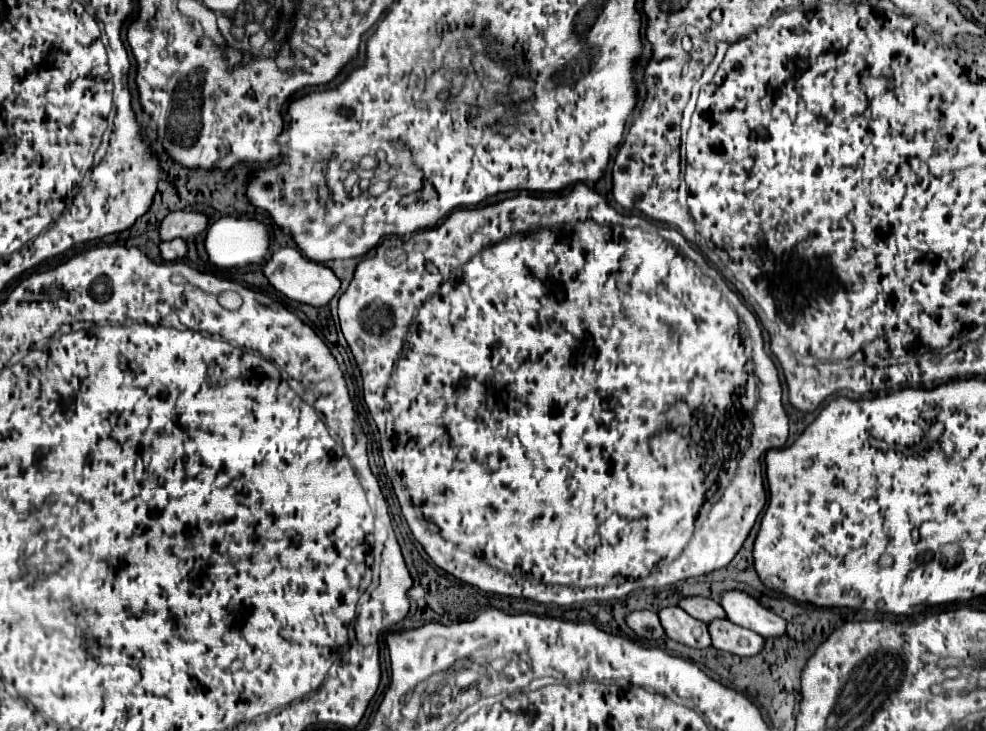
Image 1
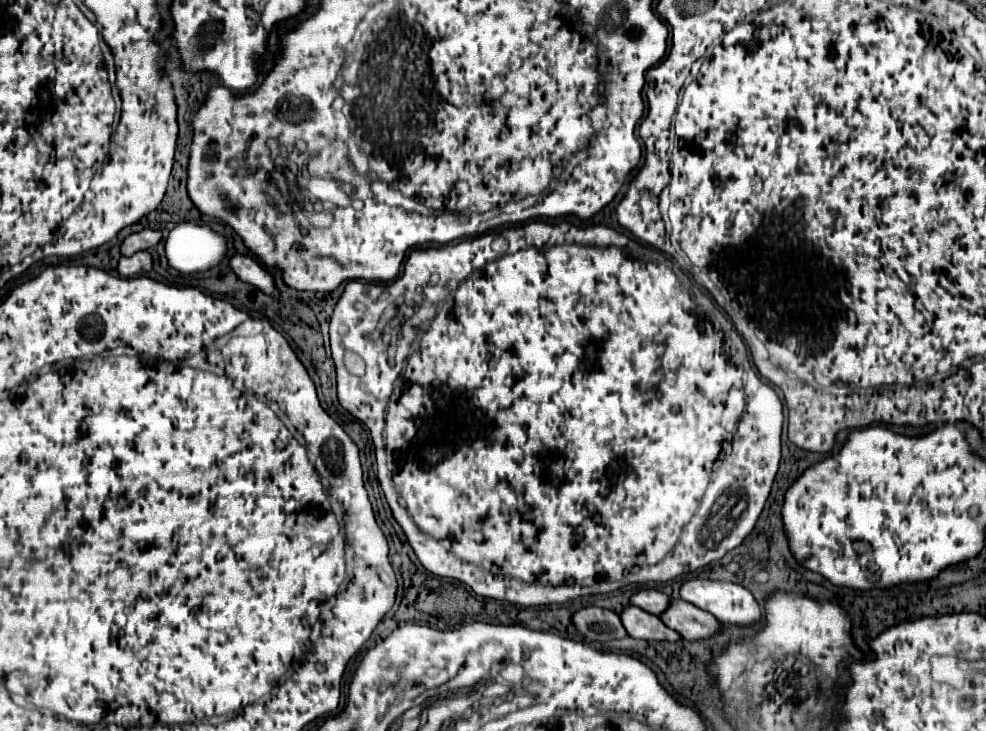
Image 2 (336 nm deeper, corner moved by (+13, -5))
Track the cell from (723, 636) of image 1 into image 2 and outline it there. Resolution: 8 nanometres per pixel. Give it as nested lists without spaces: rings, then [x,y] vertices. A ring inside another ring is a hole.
[[[673,599],[673,605],[661,615],[661,621],[687,641],[703,641],[721,633],[723,629],[713,615],[681,599]]]

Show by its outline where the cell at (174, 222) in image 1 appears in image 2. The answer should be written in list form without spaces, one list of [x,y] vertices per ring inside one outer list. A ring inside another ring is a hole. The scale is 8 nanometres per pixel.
[[[143,229],[139,233],[129,235],[123,245],[121,245],[121,253],[123,255],[133,255],[137,251],[145,251],[145,249],[153,249],[159,241],[161,241],[161,231],[153,231],[153,229]]]

